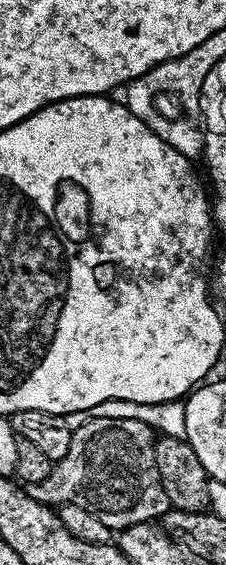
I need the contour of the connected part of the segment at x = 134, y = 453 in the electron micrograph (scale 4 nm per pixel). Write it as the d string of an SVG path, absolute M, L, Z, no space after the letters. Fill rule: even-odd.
M93 418L87 424L73 430L71 448L67 448L67 456L53 463L53 471L47 480L39 480L39 484L25 486L27 496L31 500L39 500L39 504L60 508L71 505L87 508L87 512L97 514L103 524L107 524L110 532L126 530L140 522L152 523L164 519L171 507L167 500L167 492L163 492L163 484L159 480L159 468L155 464L155 431L143 420L115 420L114 418Z

